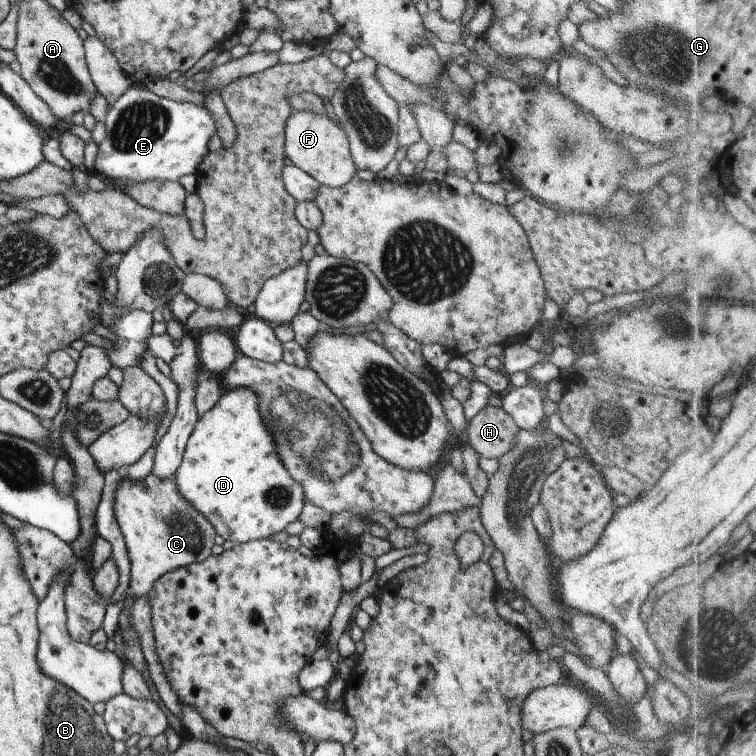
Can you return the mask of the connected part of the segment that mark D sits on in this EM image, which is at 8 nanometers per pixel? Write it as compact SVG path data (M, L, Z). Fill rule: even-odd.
M225 389L219 400L198 417L188 436L181 462L173 474L179 494L197 509L223 540L240 545L247 541L267 539L296 520L306 502L304 488L295 482L279 458L270 430L260 417L259 397L253 389Z

